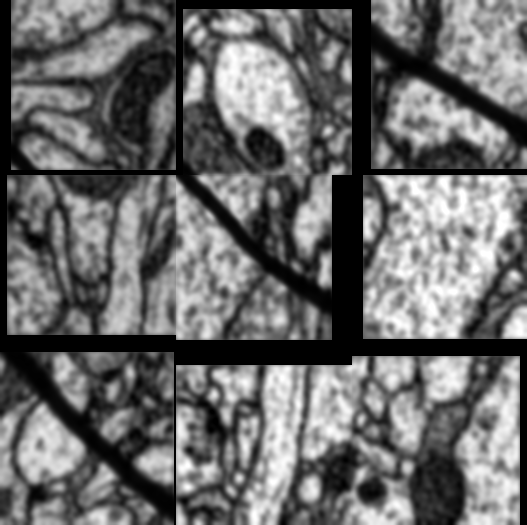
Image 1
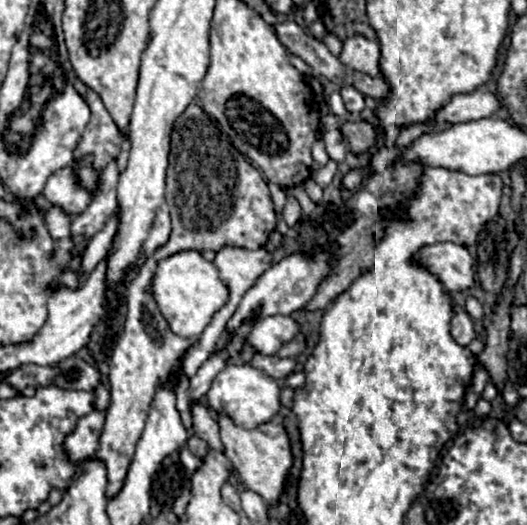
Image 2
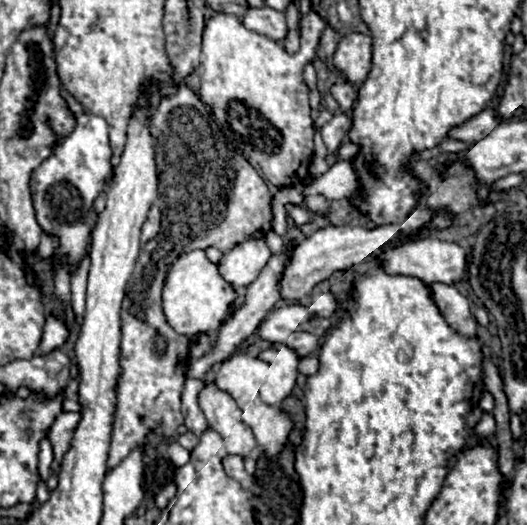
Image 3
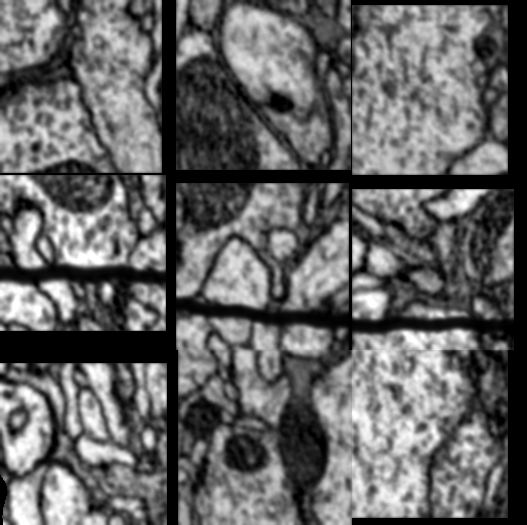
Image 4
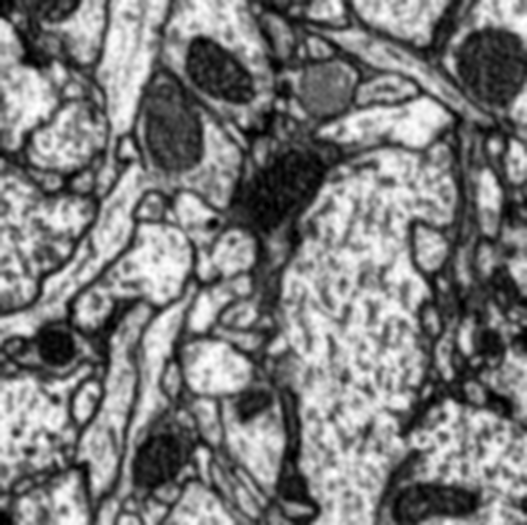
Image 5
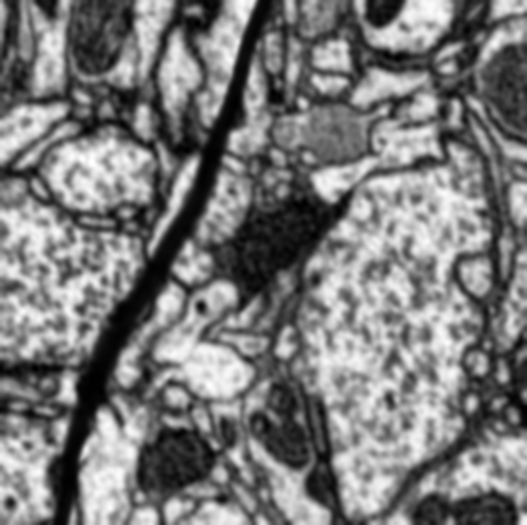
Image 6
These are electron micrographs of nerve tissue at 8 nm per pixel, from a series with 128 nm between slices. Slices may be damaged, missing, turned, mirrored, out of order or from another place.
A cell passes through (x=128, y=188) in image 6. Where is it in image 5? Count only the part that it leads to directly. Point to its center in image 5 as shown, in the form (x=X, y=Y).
(x=78, y=132)

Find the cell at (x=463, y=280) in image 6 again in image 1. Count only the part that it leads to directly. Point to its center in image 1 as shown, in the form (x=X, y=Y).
(x=157, y=466)

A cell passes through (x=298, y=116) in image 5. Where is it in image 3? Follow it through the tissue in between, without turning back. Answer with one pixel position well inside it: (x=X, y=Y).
(x=332, y=133)

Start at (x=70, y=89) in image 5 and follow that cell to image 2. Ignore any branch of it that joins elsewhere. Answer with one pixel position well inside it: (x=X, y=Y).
(x=92, y=220)

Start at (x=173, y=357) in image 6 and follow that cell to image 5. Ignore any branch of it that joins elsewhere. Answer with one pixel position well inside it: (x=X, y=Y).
(x=235, y=252)

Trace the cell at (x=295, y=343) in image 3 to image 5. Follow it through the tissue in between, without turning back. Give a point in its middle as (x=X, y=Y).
(x=247, y=341)

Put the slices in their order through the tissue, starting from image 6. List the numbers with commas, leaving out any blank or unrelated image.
6, 5, 2, 3, 1, 4

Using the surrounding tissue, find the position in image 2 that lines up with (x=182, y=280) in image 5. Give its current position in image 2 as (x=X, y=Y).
(x=198, y=310)

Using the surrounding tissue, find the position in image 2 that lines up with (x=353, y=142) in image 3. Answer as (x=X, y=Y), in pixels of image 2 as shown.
(x=358, y=145)

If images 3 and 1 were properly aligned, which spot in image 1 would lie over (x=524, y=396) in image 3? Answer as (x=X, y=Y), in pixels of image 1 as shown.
(x=308, y=236)

